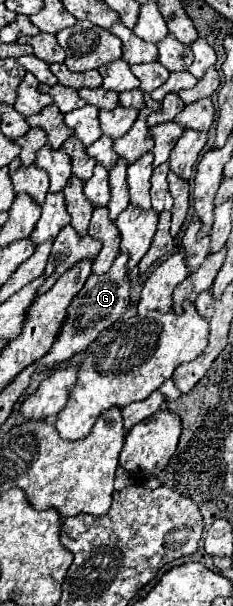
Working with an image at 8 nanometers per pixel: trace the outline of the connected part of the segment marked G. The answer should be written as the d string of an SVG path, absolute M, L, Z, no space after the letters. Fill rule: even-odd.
M119 254L113 262L113 266L109 268L109 272L101 274L101 276L89 276L85 286L81 288L81 292L73 298L69 310L67 310L67 318L65 324L61 326L51 352L45 354L41 360L37 360L37 366L47 366L47 364L55 364L55 362L65 362L71 360L75 354L87 350L89 344L93 344L95 338L99 338L105 330L109 330L127 310L129 304L129 278L125 274L125 264L127 264L129 256L127 254Z

